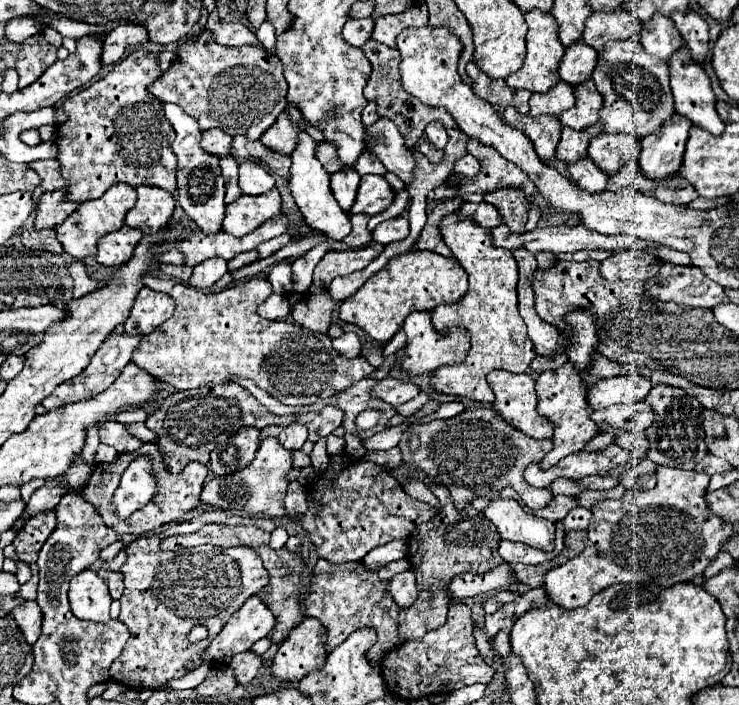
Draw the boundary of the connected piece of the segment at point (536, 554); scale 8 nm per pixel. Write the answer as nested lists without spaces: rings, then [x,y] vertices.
[[[557,521],[555,527],[557,527],[557,547],[553,551],[541,551],[523,543],[501,540],[499,555],[509,563],[525,563],[525,565],[537,565],[543,561],[551,561],[563,549],[563,525],[561,525],[561,521]]]

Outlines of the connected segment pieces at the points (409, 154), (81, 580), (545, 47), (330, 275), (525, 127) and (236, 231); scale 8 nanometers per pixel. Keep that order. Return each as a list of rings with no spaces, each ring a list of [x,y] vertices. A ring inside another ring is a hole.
[[[379,119],[371,127],[367,127],[367,149],[377,155],[377,159],[385,165],[387,171],[395,173],[405,185],[413,181],[415,157],[413,151],[405,147],[403,137],[399,135],[395,123],[389,119]]]
[[[91,569],[77,573],[69,583],[69,603],[77,619],[107,623],[111,601],[105,579]]]
[[[529,11],[525,15],[525,21],[529,25],[529,33],[527,33],[527,55],[525,55],[525,63],[523,67],[509,75],[505,81],[509,87],[513,89],[527,89],[527,91],[533,91],[533,93],[545,93],[549,91],[557,81],[559,81],[559,75],[557,75],[557,65],[563,57],[563,51],[565,47],[559,43],[559,37],[557,37],[557,23],[555,23],[555,17],[551,13],[543,13],[543,11]]]
[[[371,243],[369,247],[357,249],[357,251],[329,251],[315,267],[313,285],[317,289],[329,287],[329,283],[335,277],[349,275],[349,273],[355,273],[355,271],[367,267],[381,251],[383,251],[383,245],[379,245],[379,243]]]
[[[505,107],[503,119],[511,127],[523,131],[533,141],[535,151],[541,159],[549,159],[555,155],[555,147],[557,147],[559,135],[561,135],[561,123],[557,117],[553,117],[553,115],[531,117],[531,115],[517,113],[513,107]]]
[[[273,187],[271,191],[267,191],[259,197],[241,195],[235,203],[227,205],[223,231],[231,233],[233,237],[243,237],[243,235],[255,231],[267,219],[275,217],[279,213],[279,209],[281,209],[281,195],[279,195],[277,187]]]

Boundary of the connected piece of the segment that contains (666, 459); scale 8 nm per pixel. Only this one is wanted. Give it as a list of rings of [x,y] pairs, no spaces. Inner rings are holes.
[[[655,385],[647,395],[645,403],[655,413],[655,423],[645,431],[651,443],[647,451],[647,459],[667,467],[693,469],[707,455],[701,403],[697,399],[691,399],[687,393],[683,393],[683,389],[669,385]]]

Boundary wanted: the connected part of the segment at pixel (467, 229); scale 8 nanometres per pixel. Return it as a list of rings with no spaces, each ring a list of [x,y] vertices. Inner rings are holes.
[[[451,213],[441,223],[441,235],[453,257],[465,267],[469,275],[469,291],[459,303],[439,305],[431,317],[437,331],[447,331],[447,327],[465,329],[471,337],[471,349],[467,357],[457,365],[439,367],[429,385],[437,393],[467,397],[483,405],[493,403],[493,391],[487,385],[485,377],[493,369],[507,369],[511,373],[525,373],[533,361],[535,347],[527,335],[527,327],[517,311],[517,263],[509,249],[497,249],[491,241],[491,233],[471,219],[457,219],[457,213]]]

